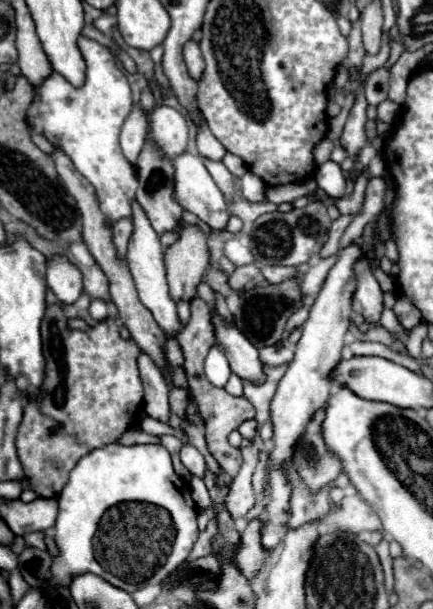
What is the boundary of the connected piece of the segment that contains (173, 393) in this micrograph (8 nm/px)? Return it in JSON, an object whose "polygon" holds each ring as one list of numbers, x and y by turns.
{"polygon":[[173,387,171,391,169,391,169,403,171,403,171,409,173,409,173,413,177,413,179,417,183,417,185,419,185,407,187,407,187,403,189,403,189,391,185,391,185,389,181,389,181,387]]}

